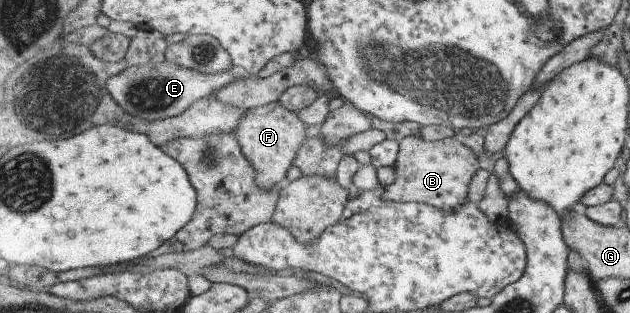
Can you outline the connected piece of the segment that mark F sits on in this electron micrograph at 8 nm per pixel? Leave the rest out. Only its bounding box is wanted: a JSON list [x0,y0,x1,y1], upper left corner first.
[235,100,308,190]

